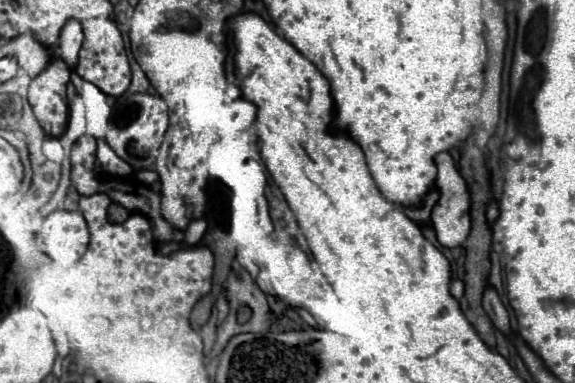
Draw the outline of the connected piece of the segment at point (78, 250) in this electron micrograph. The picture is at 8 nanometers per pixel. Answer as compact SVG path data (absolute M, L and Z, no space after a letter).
M52 212L38 234L38 248L56 262L76 262L86 252L90 234L80 212Z

